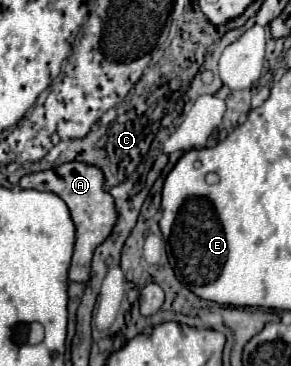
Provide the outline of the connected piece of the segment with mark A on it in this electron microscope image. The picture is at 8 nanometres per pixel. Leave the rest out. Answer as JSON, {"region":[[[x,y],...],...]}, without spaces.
{"region":[[[71,161],[71,163],[63,163],[55,169],[25,175],[25,177],[21,177],[19,187],[51,191],[67,203],[67,207],[71,211],[71,219],[75,223],[75,251],[73,251],[73,259],[71,259],[71,267],[69,267],[69,279],[77,281],[77,283],[85,283],[89,279],[93,251],[99,243],[103,243],[109,237],[109,233],[115,225],[115,219],[117,219],[113,197],[103,187],[103,173],[93,165]]]}

